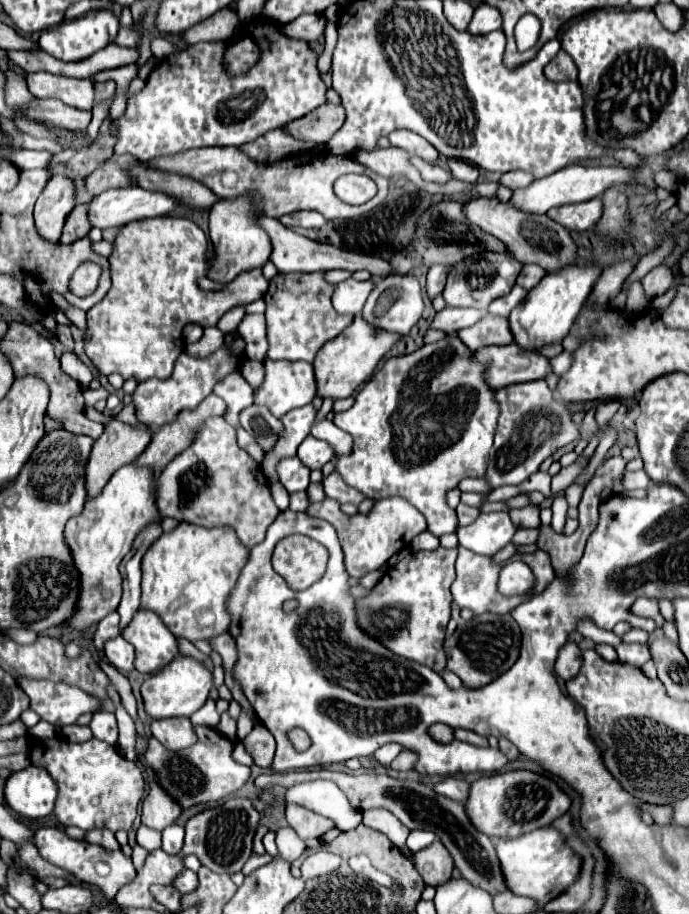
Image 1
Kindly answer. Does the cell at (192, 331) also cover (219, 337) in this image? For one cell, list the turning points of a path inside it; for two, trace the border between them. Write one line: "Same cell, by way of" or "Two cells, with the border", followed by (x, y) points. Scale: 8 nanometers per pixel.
Two cells, with the border (186, 345), (191, 345), (199, 342), (199, 340), (201, 340), (202, 338), (202, 335), (204, 334), (204, 327)

